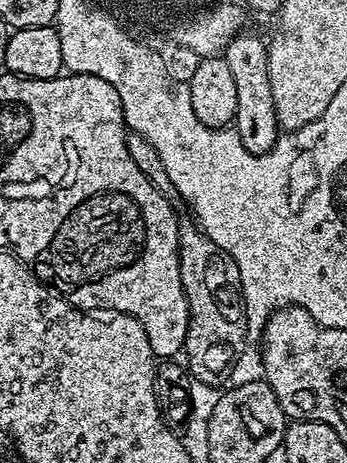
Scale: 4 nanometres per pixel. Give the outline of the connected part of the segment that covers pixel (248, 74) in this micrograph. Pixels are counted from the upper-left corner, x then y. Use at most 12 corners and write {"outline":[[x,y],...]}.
{"outline":[[235,35],[221,58],[237,85],[234,130],[268,155],[281,134],[267,43]]}

